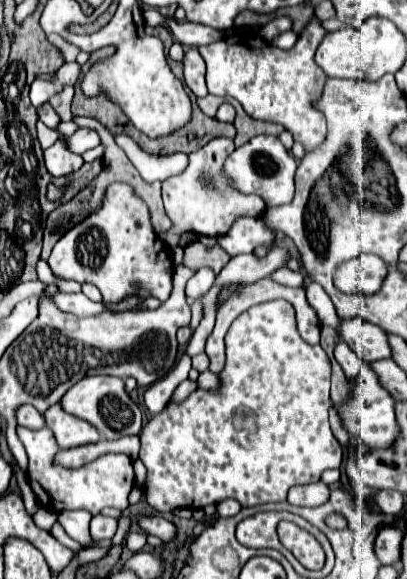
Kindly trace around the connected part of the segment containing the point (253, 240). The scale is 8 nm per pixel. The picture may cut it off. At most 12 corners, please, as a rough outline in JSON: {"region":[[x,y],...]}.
{"region":[[236,217],[218,237],[230,255],[272,247],[264,217]]}

